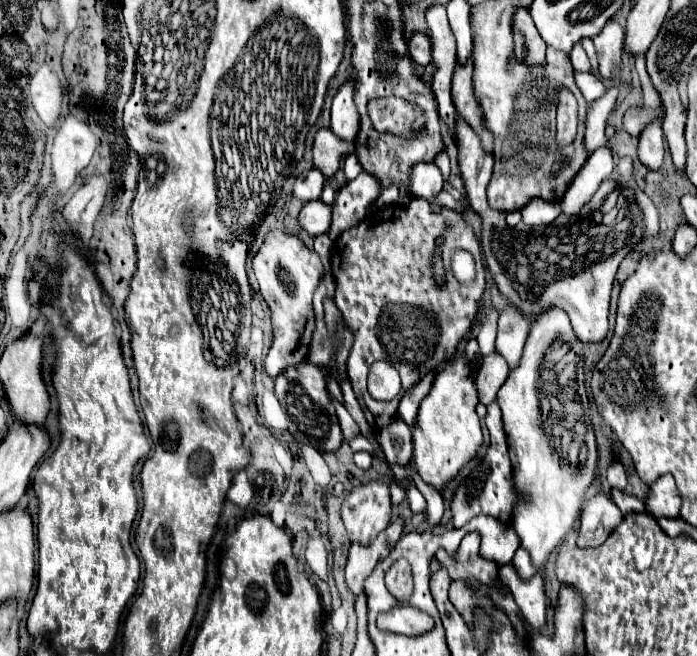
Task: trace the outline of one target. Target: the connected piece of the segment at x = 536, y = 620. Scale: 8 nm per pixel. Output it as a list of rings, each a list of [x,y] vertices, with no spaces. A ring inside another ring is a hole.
[[[500,569],[500,579],[514,595],[514,601],[518,603],[524,619],[530,627],[536,631],[544,627],[546,623],[546,593],[544,593],[544,579],[542,573],[530,577],[528,581],[522,581],[522,577],[516,573],[516,569]]]

